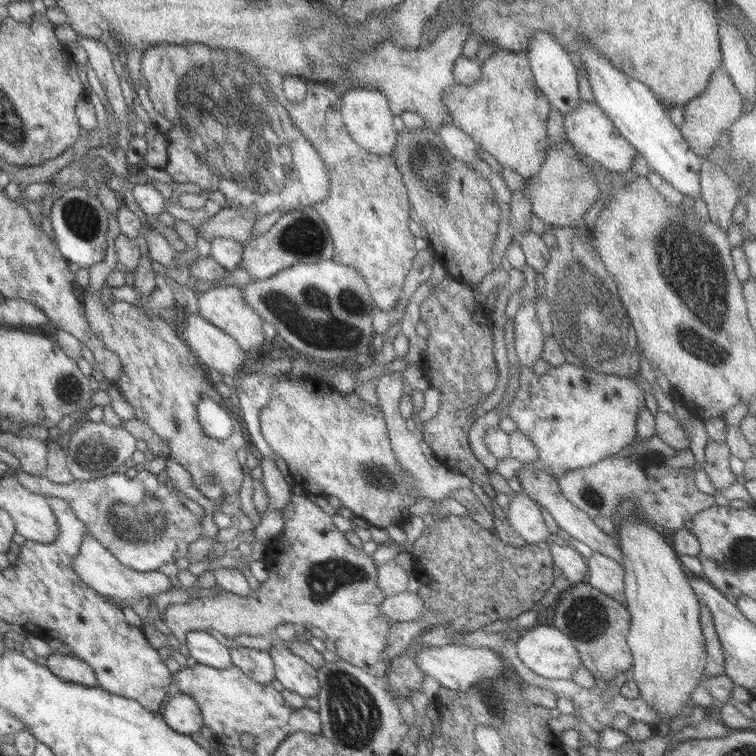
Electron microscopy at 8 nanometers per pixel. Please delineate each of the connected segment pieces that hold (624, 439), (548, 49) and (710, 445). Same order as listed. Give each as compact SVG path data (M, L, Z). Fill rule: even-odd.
M567 362L550 367L544 374L533 373L531 367L518 367L518 388L508 407L508 417L513 420L516 430L523 433L537 448L537 458L543 468L556 479L557 476L591 466L608 455L629 447L635 438L635 417L644 406L645 393L630 377L589 372Z
M535 31L535 35L531 35L529 39L524 54L530 66L533 82L547 99L549 106L557 108L561 116L569 109L573 109L580 101L577 96L577 74L575 74L575 65L571 63L569 54L559 41L545 31Z
M708 442L704 446L703 468L701 470L707 474L712 488L723 489L731 483L735 483L735 476L729 469L729 450L725 443Z

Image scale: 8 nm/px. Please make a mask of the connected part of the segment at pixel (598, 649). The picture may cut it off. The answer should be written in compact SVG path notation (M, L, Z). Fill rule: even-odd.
M572 584L555 601L553 623L551 626L560 630L571 640L579 652L581 665L596 679L610 682L617 674L625 673L631 667L631 655L625 642L630 625L630 616L625 606L605 596L588 584Z

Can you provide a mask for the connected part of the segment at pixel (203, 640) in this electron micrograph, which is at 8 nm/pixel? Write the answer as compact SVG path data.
M191 631L184 635L189 658L211 668L223 669L231 666L229 651L215 636L205 631Z

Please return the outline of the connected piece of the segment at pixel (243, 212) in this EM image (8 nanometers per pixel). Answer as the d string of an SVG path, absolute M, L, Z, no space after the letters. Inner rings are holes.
M223 206L201 225L193 227L193 230L195 236L202 236L207 241L219 237L243 244L248 241L255 220L253 211L245 207Z

